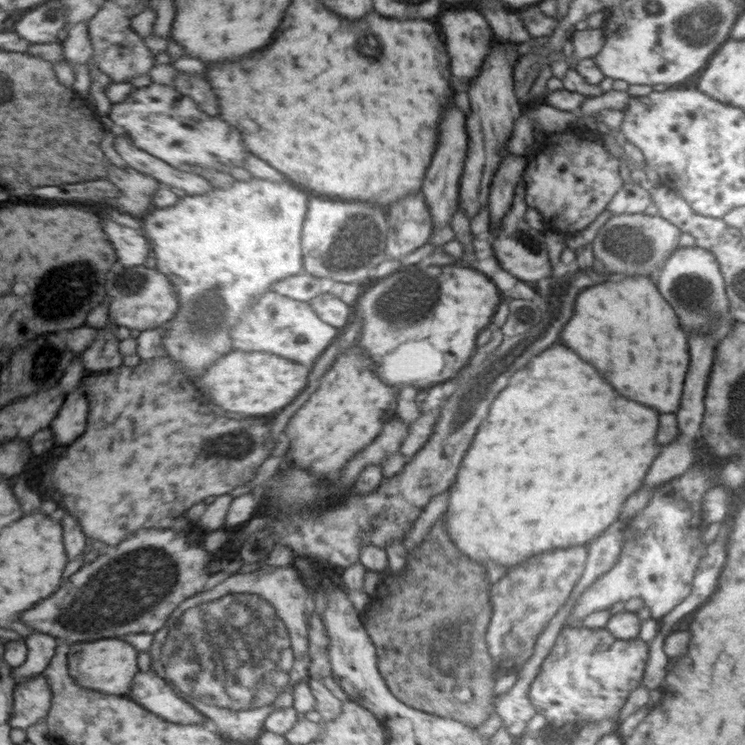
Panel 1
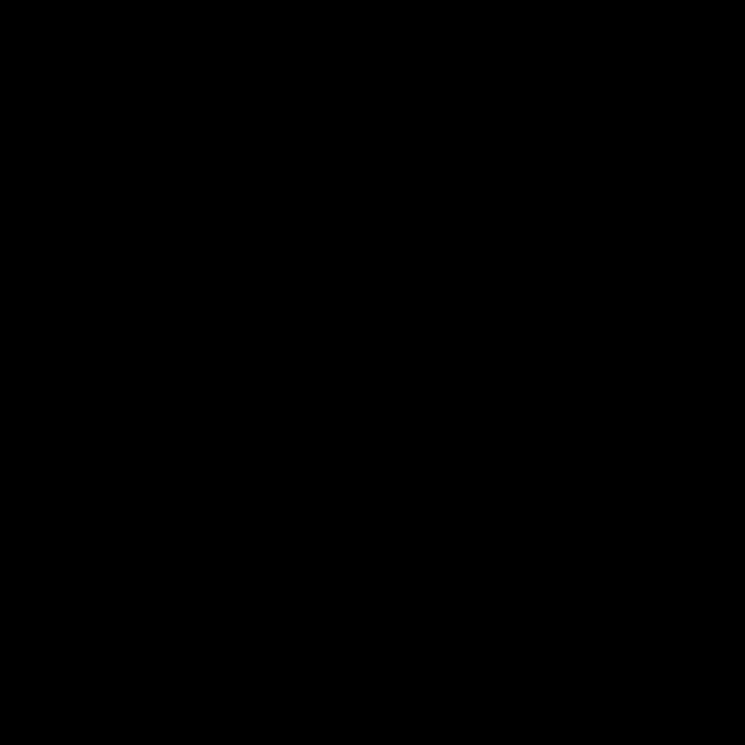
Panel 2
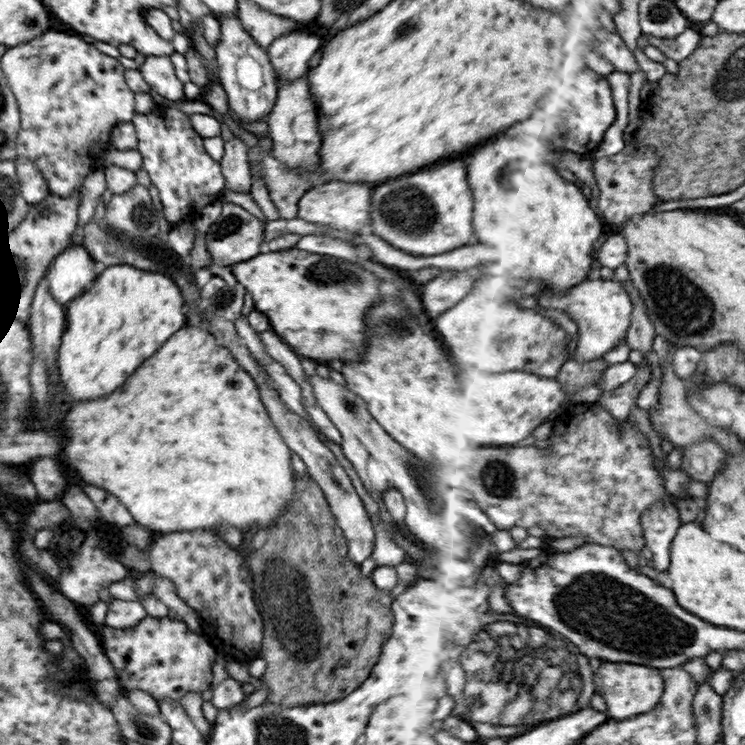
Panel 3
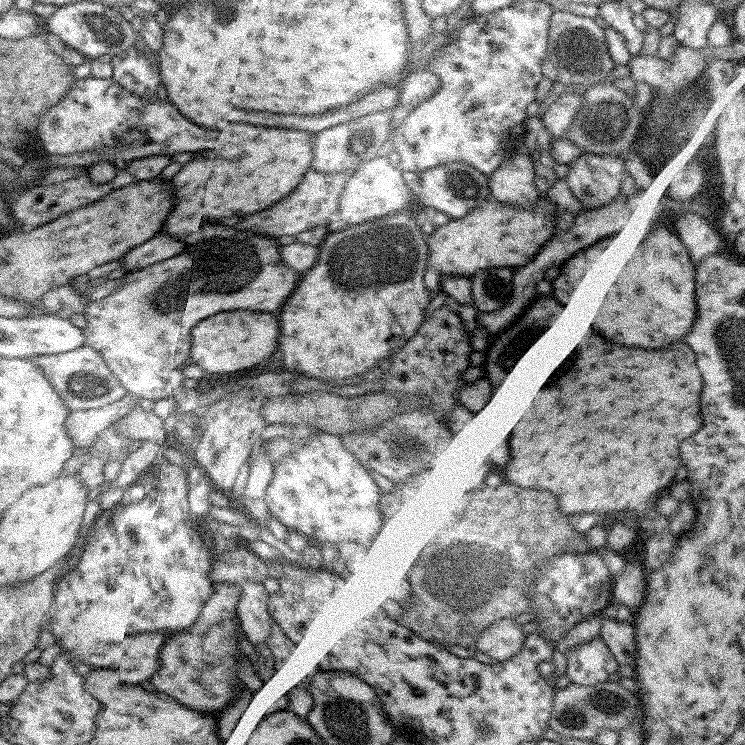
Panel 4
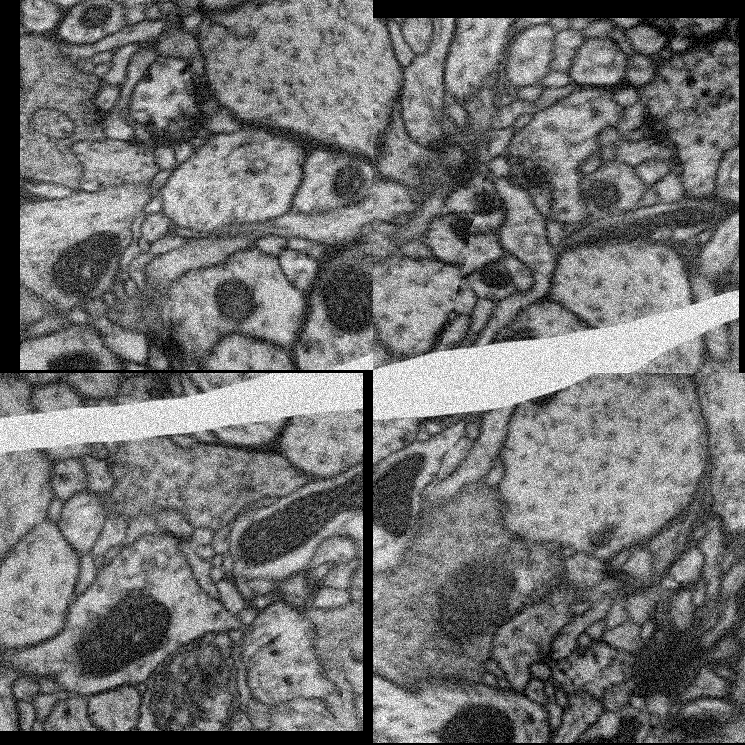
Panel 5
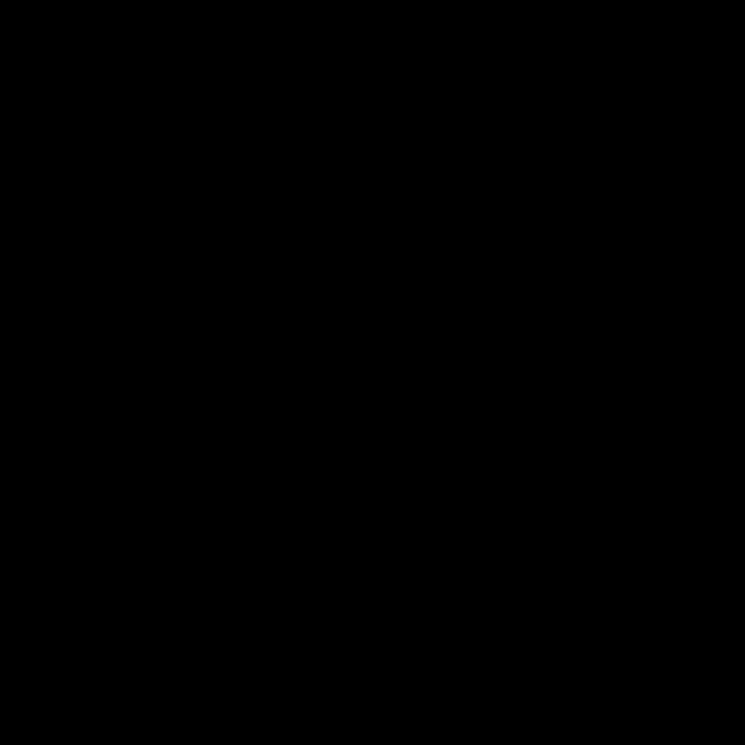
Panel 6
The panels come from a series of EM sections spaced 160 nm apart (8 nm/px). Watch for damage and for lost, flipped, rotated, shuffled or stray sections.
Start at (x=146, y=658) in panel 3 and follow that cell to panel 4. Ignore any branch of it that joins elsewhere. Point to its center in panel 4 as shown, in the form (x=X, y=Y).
(x=620, y=638)

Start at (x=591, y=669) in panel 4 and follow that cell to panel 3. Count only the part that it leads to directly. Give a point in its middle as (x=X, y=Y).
(x=184, y=732)

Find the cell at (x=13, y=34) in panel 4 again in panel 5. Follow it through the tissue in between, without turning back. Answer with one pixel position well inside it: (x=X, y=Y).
(x=39, y=15)

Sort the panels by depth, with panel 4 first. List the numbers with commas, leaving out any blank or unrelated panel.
4, 5, 3, 1

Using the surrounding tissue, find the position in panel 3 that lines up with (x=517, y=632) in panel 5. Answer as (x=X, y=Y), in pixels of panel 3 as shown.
(x=246, y=623)

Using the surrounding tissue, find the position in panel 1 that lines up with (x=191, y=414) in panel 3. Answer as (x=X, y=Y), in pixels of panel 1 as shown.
(x=559, y=425)

